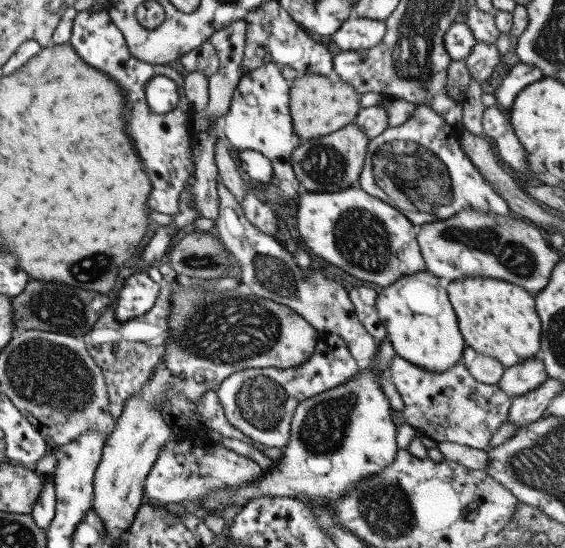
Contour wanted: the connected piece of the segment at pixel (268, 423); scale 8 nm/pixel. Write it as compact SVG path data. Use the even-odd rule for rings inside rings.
M320 332L312 354L298 366L235 371L224 378L214 391L231 427L266 448L282 449L288 440L289 424L296 405L304 399L350 382L352 377L358 375L358 369L359 365L340 336Z

